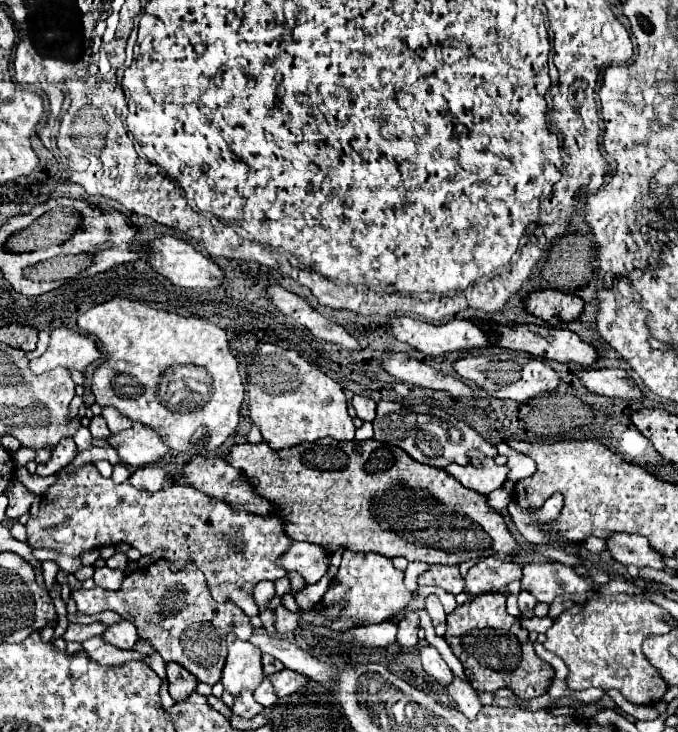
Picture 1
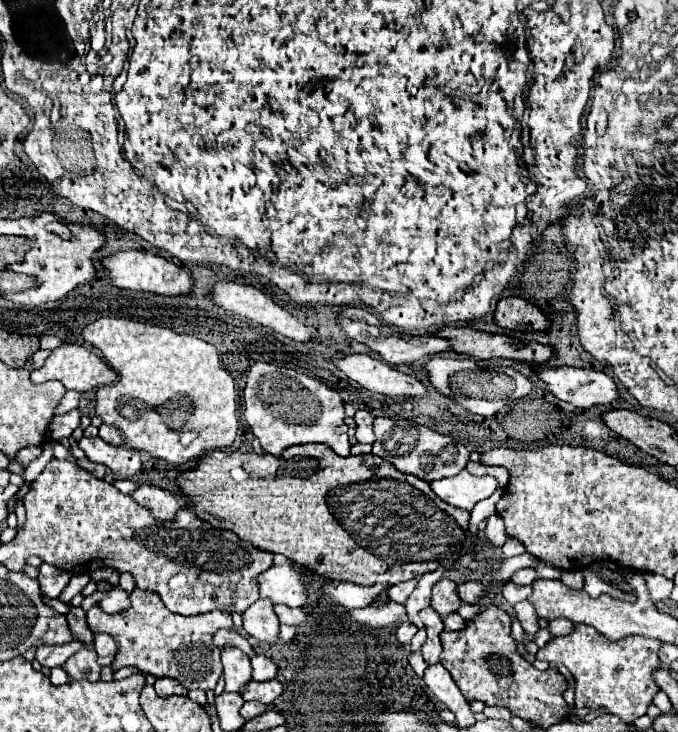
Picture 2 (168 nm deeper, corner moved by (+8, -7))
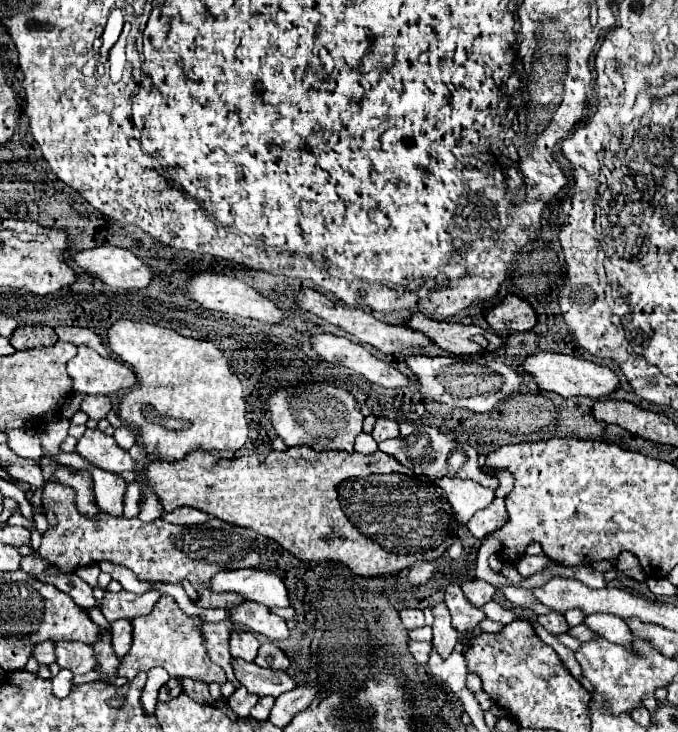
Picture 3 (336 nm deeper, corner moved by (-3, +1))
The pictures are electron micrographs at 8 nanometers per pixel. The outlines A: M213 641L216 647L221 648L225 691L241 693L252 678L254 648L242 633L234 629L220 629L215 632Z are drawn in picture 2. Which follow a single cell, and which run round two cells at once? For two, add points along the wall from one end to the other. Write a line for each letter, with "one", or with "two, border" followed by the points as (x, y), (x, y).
A: two, border (221, 649), (226, 644), (229, 644), (244, 651), (250, 657)

